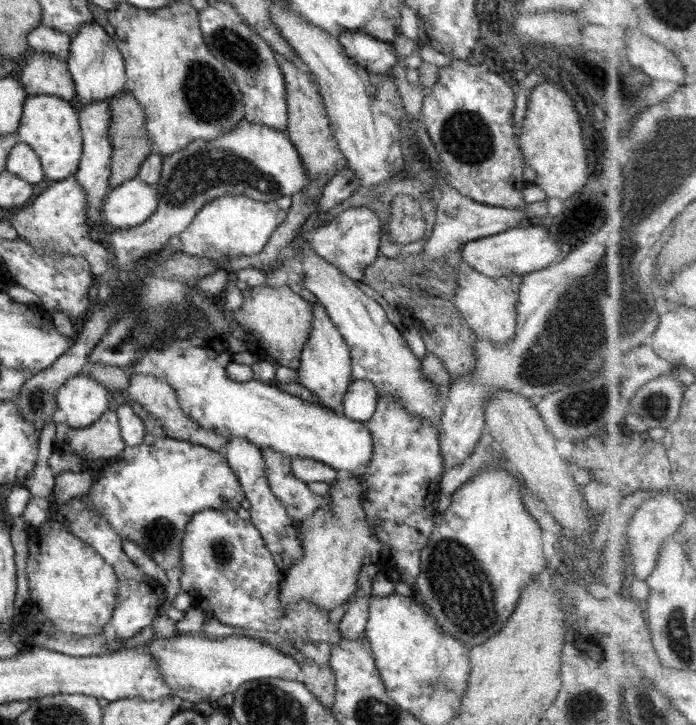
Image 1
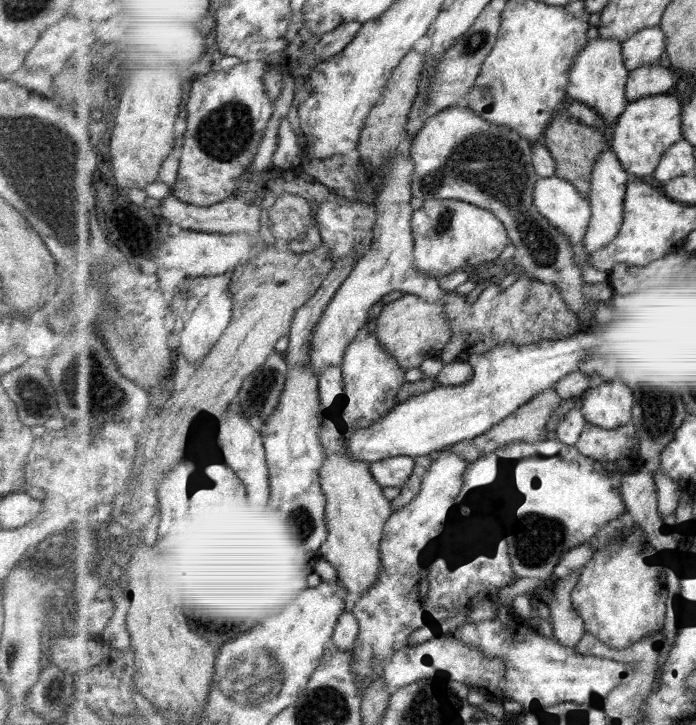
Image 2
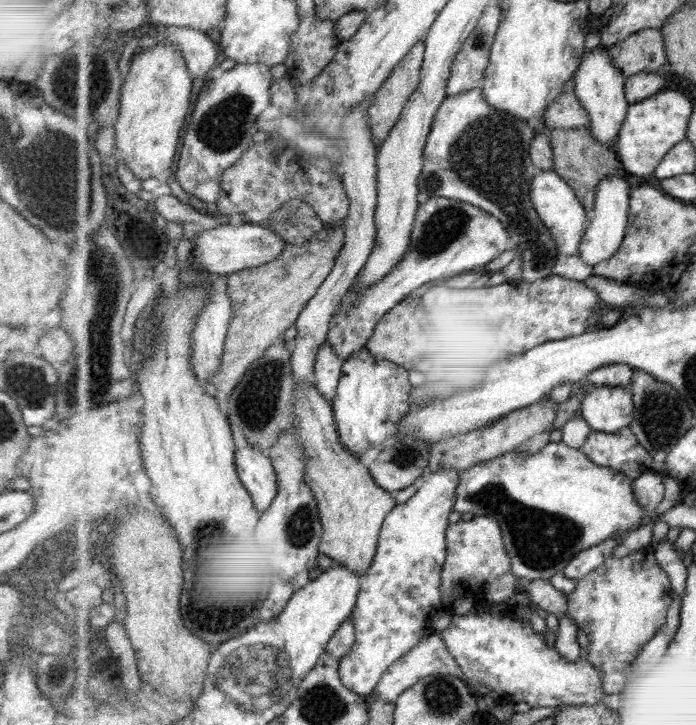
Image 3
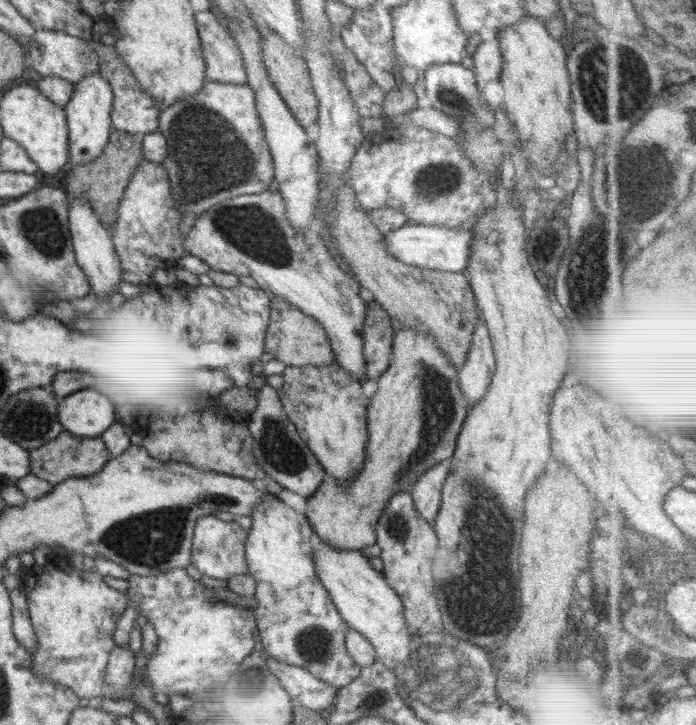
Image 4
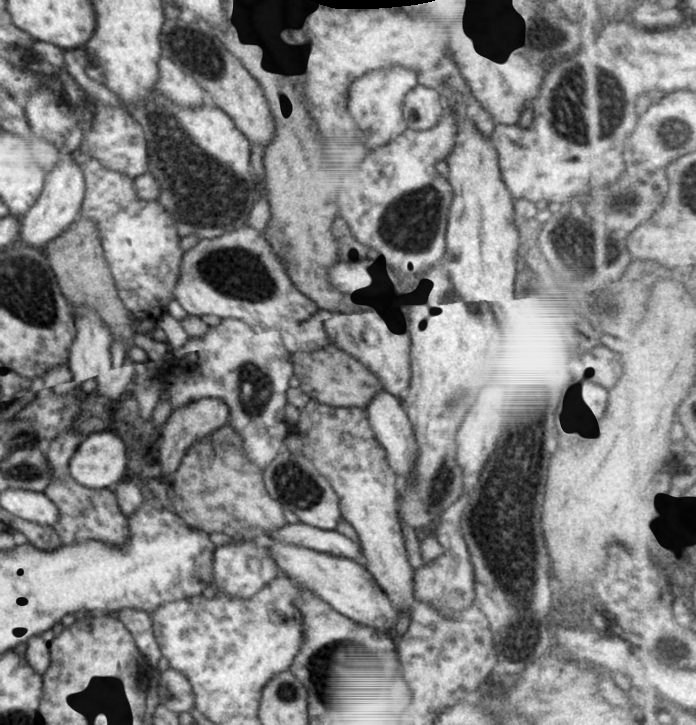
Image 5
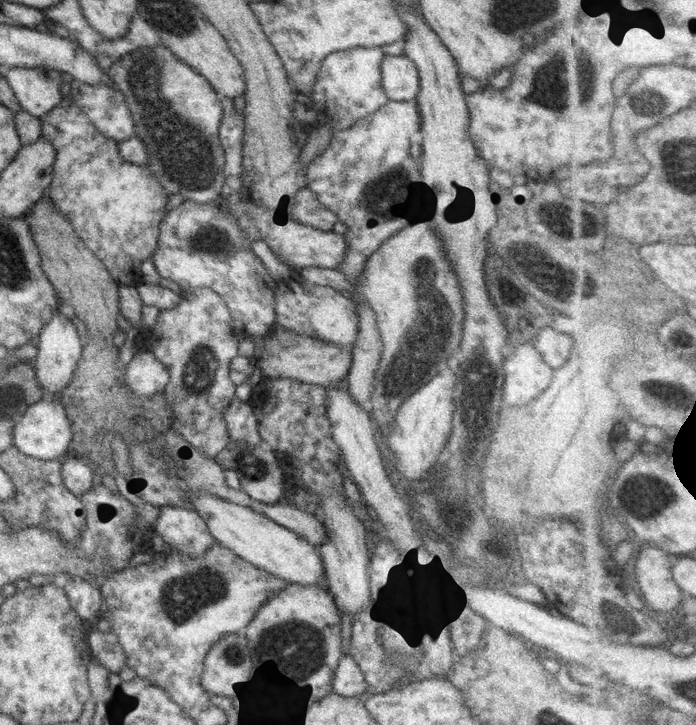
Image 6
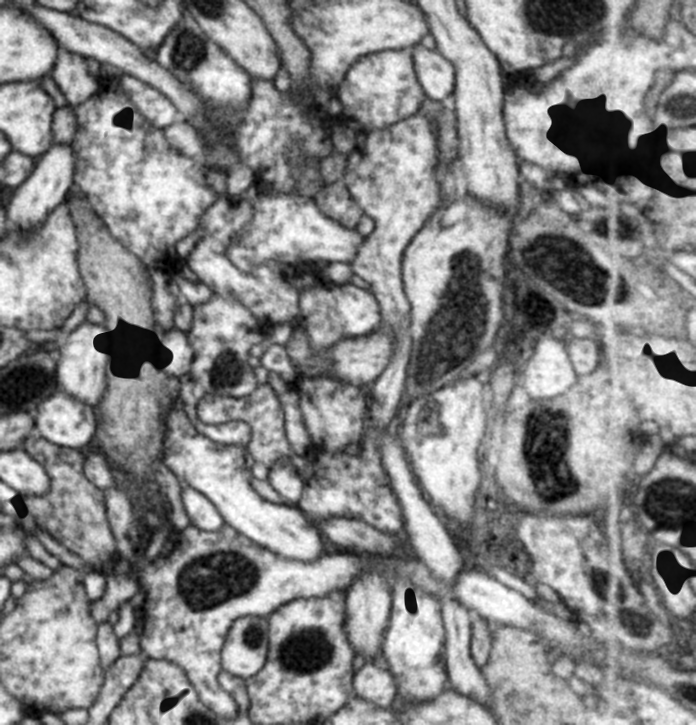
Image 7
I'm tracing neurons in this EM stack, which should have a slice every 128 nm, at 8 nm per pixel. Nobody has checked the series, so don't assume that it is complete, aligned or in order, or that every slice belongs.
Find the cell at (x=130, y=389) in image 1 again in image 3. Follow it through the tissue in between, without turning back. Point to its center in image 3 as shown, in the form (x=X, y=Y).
(x=527, y=430)

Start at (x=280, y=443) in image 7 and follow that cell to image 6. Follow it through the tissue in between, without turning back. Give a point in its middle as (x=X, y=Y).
(x=243, y=425)

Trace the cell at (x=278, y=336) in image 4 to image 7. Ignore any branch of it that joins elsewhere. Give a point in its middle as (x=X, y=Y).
(x=359, y=362)

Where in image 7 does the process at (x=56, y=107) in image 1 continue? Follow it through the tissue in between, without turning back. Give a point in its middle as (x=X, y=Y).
(x=23, y=113)

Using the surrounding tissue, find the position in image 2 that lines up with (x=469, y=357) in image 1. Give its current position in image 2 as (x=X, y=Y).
(x=226, y=357)

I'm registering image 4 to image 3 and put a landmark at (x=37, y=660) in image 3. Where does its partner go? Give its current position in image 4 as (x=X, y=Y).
(x=658, y=660)

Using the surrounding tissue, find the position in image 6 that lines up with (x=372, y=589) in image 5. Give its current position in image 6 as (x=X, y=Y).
(x=320, y=563)

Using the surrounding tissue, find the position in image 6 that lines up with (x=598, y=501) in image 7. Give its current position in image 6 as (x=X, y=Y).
(x=573, y=495)

